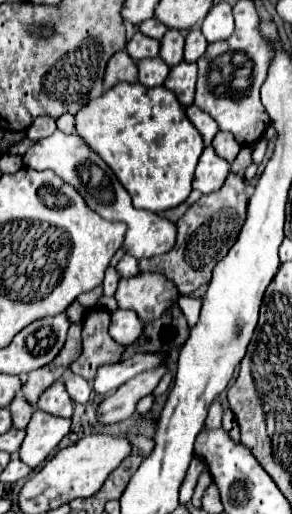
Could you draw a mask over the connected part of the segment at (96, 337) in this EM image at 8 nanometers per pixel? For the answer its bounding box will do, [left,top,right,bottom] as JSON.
[71,306,125,378]

